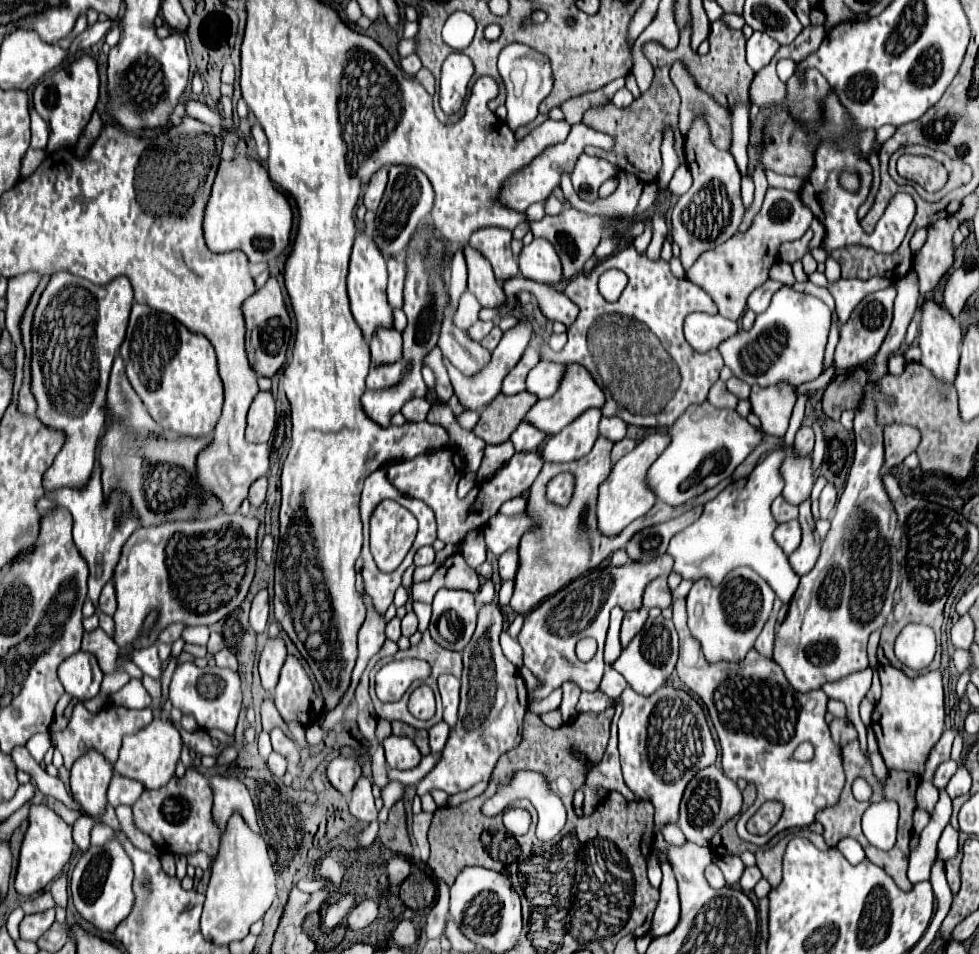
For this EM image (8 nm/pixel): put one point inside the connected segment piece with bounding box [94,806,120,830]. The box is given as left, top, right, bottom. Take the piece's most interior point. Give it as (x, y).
(108, 817)

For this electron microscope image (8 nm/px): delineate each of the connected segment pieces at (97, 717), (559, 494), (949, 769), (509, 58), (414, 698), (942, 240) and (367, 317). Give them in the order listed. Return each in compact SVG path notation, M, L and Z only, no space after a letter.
M78 702L74 706L74 710L72 710L72 718L70 718L68 728L64 732L56 732L54 734L54 742L56 742L56 748L60 750L60 754L64 756L64 766L68 770L76 762L76 758L80 758L90 748L94 748L100 754L104 754L110 762L116 762L122 738L126 734L134 734L134 732L146 728L150 724L150 720L152 720L152 710L150 708L130 710L130 708L122 708L122 706L108 706L108 708L102 708L100 712L92 714L92 712L88 712L84 708L82 702Z
M564 472L564 474L558 474L550 484L548 484L548 490L546 490L546 498L554 504L560 504L560 506L566 506L572 498L572 490L574 490L574 476Z
M948 760L948 762L944 762L944 764L940 764L938 766L938 770L936 770L936 774L934 774L934 780L932 780L932 784L936 786L936 788L944 788L946 784L948 784L948 780L950 780L950 776L956 772L956 762L952 762L952 760Z
M508 44L500 52L498 70L502 74L502 80L504 80L506 92L508 92L508 98L506 98L506 108L508 108L506 124L512 132L516 132L516 128L530 124L538 116L538 104L552 91L554 78L552 70L550 70L550 62L544 54L532 50L530 46Z
M420 686L416 688L412 694L410 694L410 712L420 718L420 720L428 720L434 716L434 710L436 710L436 704L434 704L434 694L428 686Z
M950 216L950 218L942 218L934 222L928 228L928 240L924 248L916 254L922 296L930 294L940 284L944 274L952 268L954 252L956 252L952 236L958 224L960 222L954 216Z
M358 234L349 262L348 298L354 320L360 326L366 340L370 340L380 328L392 328L394 326L392 308L386 302L386 280L388 280L388 272L386 272L384 256L380 254L380 250L376 248L376 244L372 242L370 236Z

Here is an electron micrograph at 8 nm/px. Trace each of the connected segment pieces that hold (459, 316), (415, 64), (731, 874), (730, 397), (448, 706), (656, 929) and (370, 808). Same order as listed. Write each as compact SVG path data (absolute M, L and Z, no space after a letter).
M468 290L460 296L458 308L454 310L454 326L460 330L468 330L476 320L478 320L478 312L482 306L478 306L478 300L474 298L474 294L470 294Z
M410 54L408 58L402 58L402 60L400 60L400 68L402 68L408 76L414 76L414 74L422 68L422 62L420 62L420 58L418 58L416 54Z
M712 854L712 862L722 870L724 878L726 878L726 884L730 884L730 886L738 884L738 880L742 876L742 870L744 870L744 864L738 856L732 856L732 854L716 856L716 854Z
M718 380L718 382L710 388L708 402L710 402L712 406L716 406L716 408L736 408L738 398L726 390L726 384L724 384L722 380Z
M442 674L442 678L438 678L438 690L440 690L440 698L442 698L442 706L444 706L444 716L442 720L454 728L456 724L456 716L458 716L458 692L460 692L460 680L452 674Z
M664 880L660 886L660 900L654 912L650 936L664 936L674 930L680 920L680 902L668 902L668 888L664 888Z
M362 776L354 790L352 790L352 798L350 798L350 814L360 820L360 822L374 822L378 816L378 810L374 806L374 796L372 796L372 782L370 778Z

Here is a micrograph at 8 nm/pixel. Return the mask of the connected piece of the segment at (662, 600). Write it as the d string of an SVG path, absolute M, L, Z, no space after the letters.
M656 578L654 582L650 582L650 586L646 586L644 594L642 594L642 606L646 608L668 608L672 602L672 594L670 588L666 584L666 578Z

